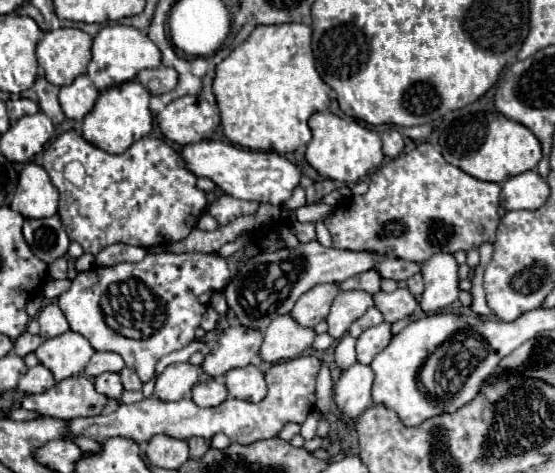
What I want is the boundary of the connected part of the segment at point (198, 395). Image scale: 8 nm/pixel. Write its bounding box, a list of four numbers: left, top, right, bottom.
[192,378,228,408]

